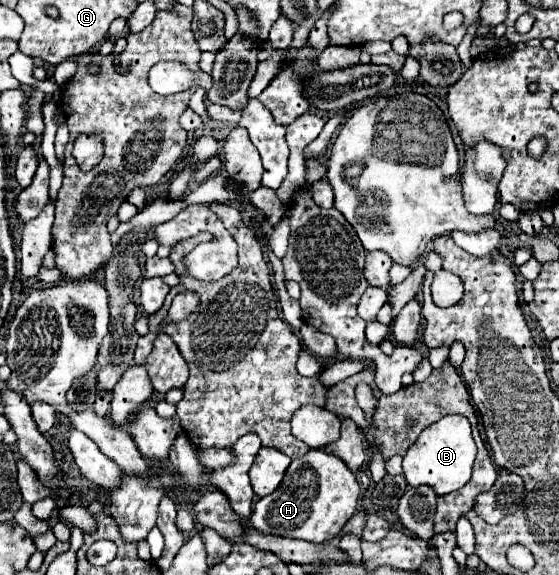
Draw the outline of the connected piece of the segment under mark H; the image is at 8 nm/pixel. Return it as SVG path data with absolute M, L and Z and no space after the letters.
M311 448L305 456L291 462L275 492L257 500L251 524L261 534L303 538L317 544L329 542L339 536L345 522L355 514L357 502L359 484L347 464L321 448Z

